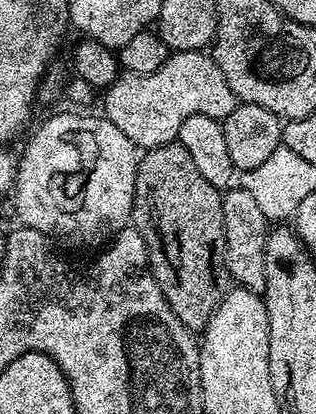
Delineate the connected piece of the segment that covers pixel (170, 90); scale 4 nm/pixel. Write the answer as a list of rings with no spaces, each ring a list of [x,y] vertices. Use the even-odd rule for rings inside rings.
[[[178,50],[154,74],[118,73],[117,78],[103,90],[104,117],[127,136],[138,148],[162,146],[176,139],[187,116],[202,114],[218,120],[226,118],[239,99],[227,84],[223,72],[208,53],[201,50]]]

